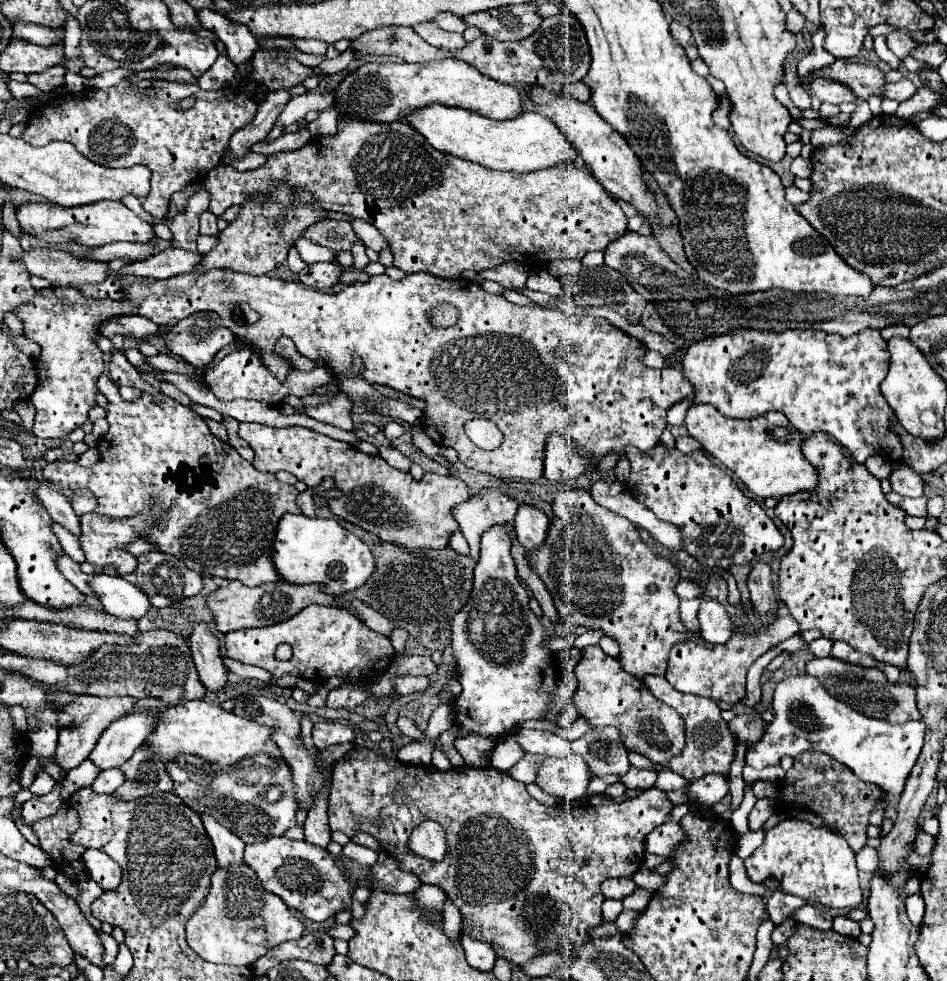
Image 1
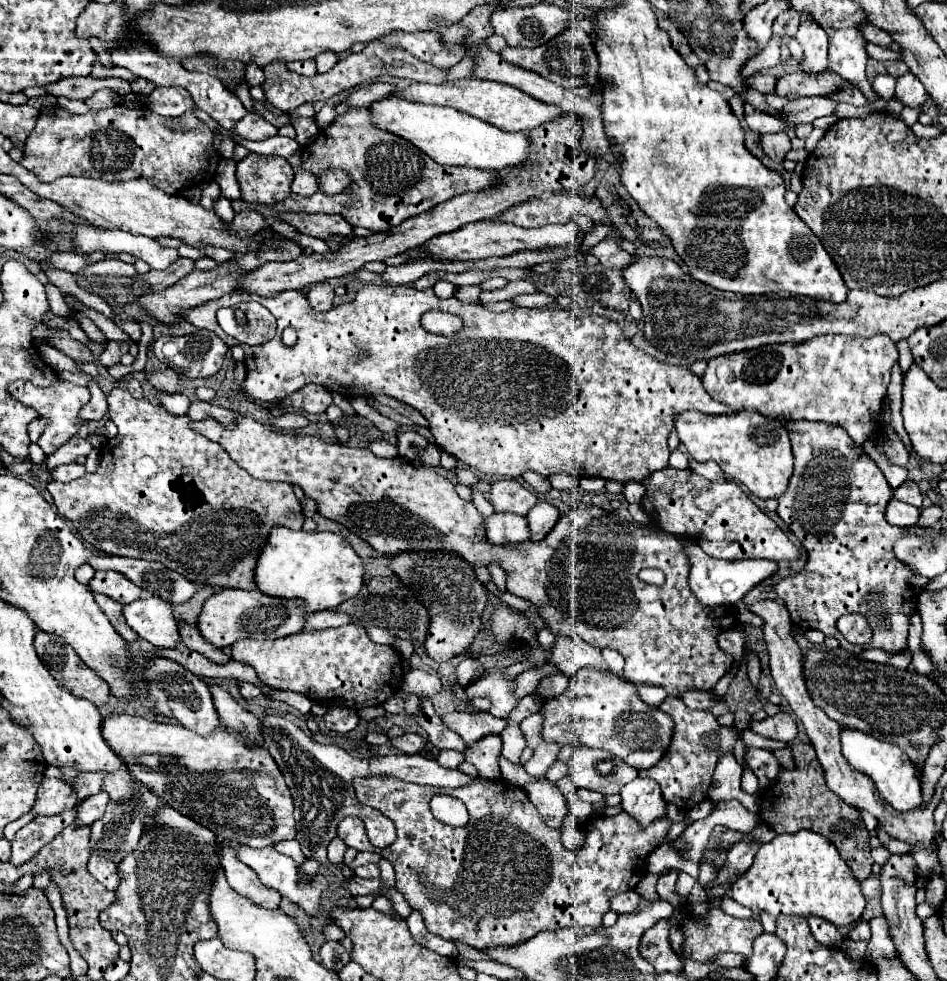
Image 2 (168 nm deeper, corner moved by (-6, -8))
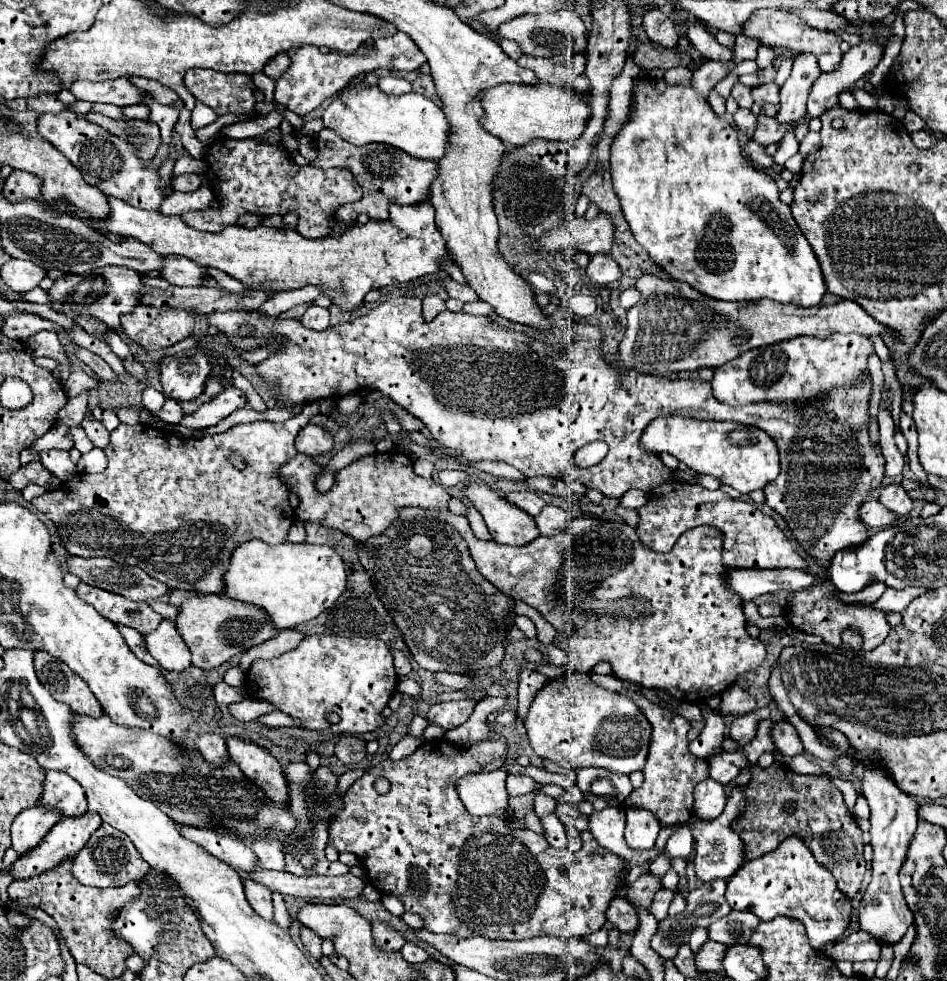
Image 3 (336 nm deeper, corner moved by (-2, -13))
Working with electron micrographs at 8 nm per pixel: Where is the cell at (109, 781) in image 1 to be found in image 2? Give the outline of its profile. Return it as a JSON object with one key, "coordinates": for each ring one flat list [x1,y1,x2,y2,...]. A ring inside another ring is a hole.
{"coordinates":[[103,790,91,798,85,798,79,804,79,814,77,814,75,822,77,824,93,824,95,820,99,820,103,816,107,804,109,804,109,794]]}

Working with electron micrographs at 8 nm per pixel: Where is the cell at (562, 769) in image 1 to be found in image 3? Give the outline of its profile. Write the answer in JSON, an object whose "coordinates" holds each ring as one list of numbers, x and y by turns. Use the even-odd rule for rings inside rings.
{"coordinates":[[553,813,541,817,541,823,545,827,545,839,549,841,549,845,555,849,567,849,569,837,567,837,565,825]]}

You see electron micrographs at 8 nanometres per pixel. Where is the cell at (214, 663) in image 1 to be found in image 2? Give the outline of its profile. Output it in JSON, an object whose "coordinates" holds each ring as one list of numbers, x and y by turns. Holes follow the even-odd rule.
{"coordinates":[[209,684,209,692,213,696,213,704,219,712,221,724,227,726,229,730,243,730,247,734,247,738,261,742,261,734,259,734,259,720,249,714,231,694,227,688,223,688,221,684]]}

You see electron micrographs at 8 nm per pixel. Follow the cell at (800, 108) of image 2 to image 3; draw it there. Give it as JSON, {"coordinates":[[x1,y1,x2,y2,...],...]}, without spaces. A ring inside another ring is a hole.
{"coordinates":[[759,115,755,131,749,137,749,141,755,141,761,147,767,147,771,143,777,143,781,137,783,137,783,127,779,127,779,123,775,123,775,117]]}

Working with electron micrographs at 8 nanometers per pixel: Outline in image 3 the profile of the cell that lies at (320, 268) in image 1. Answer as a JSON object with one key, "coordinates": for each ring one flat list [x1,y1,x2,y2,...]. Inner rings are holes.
{"coordinates":[[311,305,305,315,301,317,301,323,313,331,325,331,329,329,329,309,323,309,323,307,317,307,317,305]]}

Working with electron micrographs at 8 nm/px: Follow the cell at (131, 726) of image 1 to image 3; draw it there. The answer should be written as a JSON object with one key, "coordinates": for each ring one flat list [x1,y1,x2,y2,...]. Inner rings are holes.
{"coordinates":[[47,771,43,795,37,799,39,805,59,811,63,819,67,817,81,817,87,811,87,801,79,783,63,771]]}

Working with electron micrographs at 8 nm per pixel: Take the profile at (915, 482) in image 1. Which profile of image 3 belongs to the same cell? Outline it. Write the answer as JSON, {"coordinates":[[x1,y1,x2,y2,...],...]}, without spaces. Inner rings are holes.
{"coordinates":[[901,485,881,487,879,503,883,503,889,511,893,511,897,515,907,515,913,509,913,501,909,499,907,491]]}

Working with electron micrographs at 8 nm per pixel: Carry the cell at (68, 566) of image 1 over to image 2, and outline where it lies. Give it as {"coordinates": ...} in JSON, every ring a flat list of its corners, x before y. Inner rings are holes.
{"coordinates":[[91,592,91,594,93,594,93,598,95,598,95,602,97,602,97,606,105,612,105,616,109,618,109,622,113,624,113,628,115,628,127,642,137,640,137,634,125,624,125,618,123,618,123,614,121,614,121,604,115,602,115,600,111,600,111,598,105,596,105,594,99,594,99,592]]}

